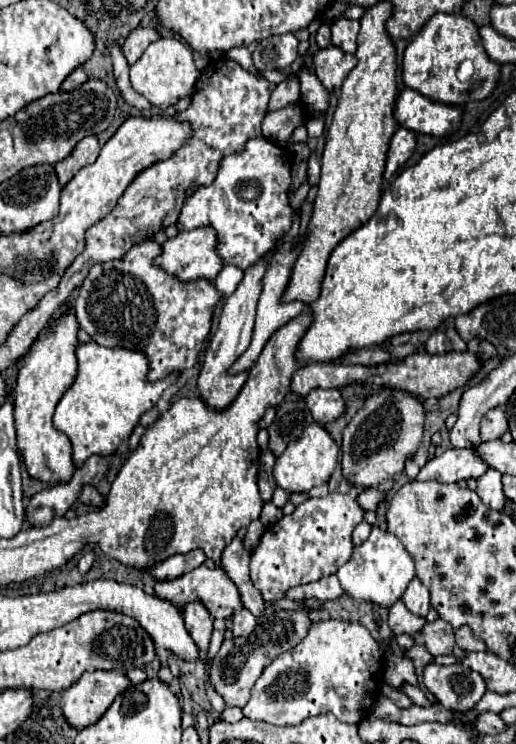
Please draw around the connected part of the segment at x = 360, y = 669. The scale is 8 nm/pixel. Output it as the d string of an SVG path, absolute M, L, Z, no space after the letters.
M320 620L312 624L300 646L280 654L264 668L242 712L250 720L264 720L274 726L294 726L304 722L304 718L328 712L340 722L358 724L372 710L382 686L382 674L382 652L364 626L342 620Z

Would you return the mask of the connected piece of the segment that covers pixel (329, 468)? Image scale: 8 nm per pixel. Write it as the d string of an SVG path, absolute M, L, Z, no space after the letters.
M312 424L304 430L304 434L290 442L288 448L276 458L276 466L274 466L274 480L276 486L280 486L282 490L286 490L288 494L292 492L310 492L314 486L322 486L328 482L330 474L334 472L338 462L338 446L332 440L332 436L324 430L324 426L320 424Z

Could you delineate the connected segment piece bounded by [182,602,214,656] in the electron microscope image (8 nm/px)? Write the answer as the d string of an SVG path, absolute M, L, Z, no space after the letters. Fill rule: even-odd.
M190 602L182 608L182 616L186 622L188 632L192 634L196 646L200 646L200 654L204 656L210 644L210 634L212 634L212 616L206 610L202 602Z

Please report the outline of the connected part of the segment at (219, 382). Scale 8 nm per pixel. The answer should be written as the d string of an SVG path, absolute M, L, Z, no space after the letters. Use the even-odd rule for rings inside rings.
M266 258L258 260L254 266L244 270L244 278L242 278L240 286L224 302L218 330L214 332L214 336L210 340L210 348L204 356L204 366L198 376L198 396L210 410L228 408L248 378L246 372L230 376L228 366L232 366L232 362L248 348L248 342L252 338L252 326L254 326L254 316L256 316L256 298L260 296L260 278L264 276L264 270L266 270Z

